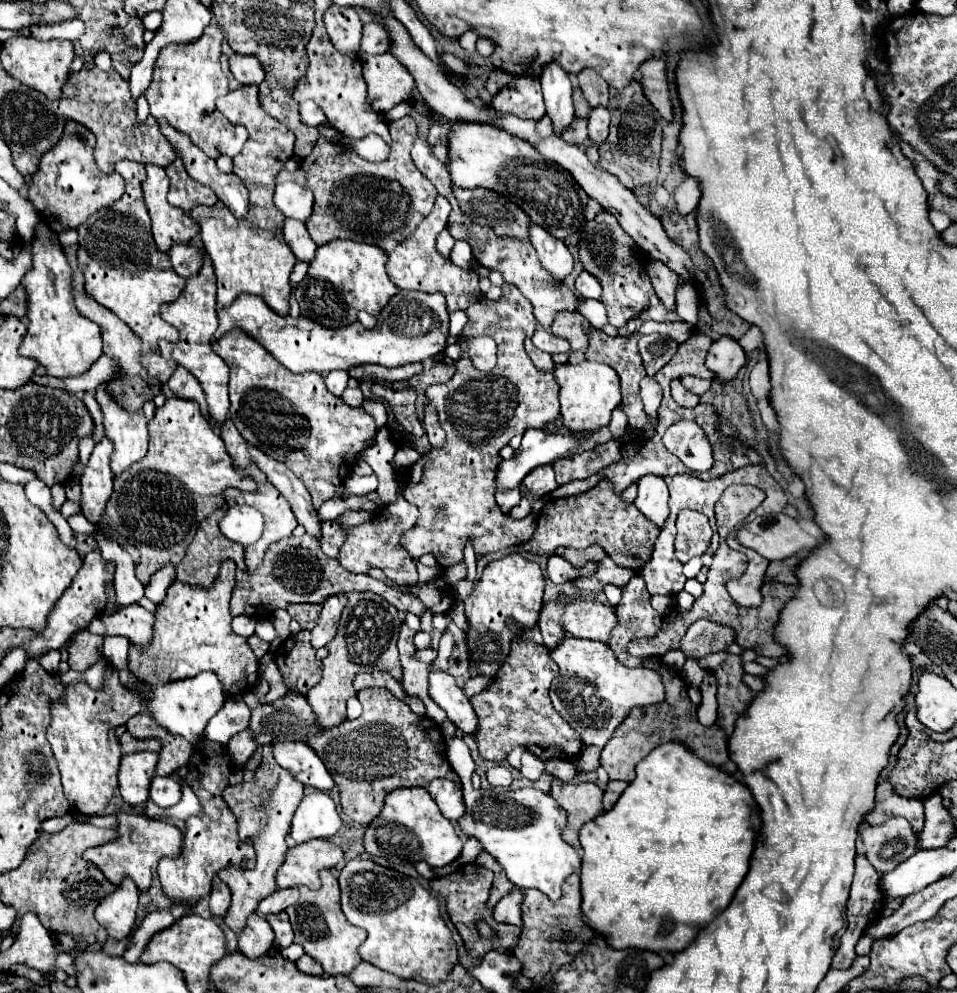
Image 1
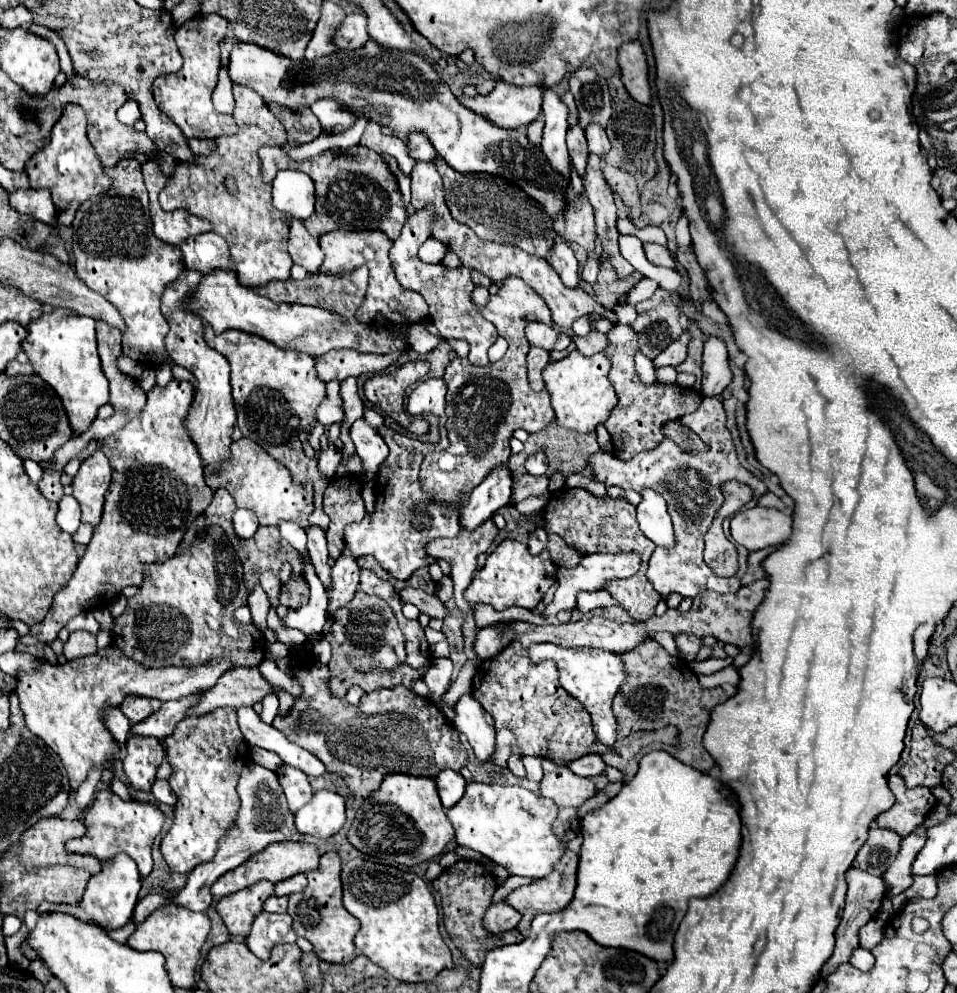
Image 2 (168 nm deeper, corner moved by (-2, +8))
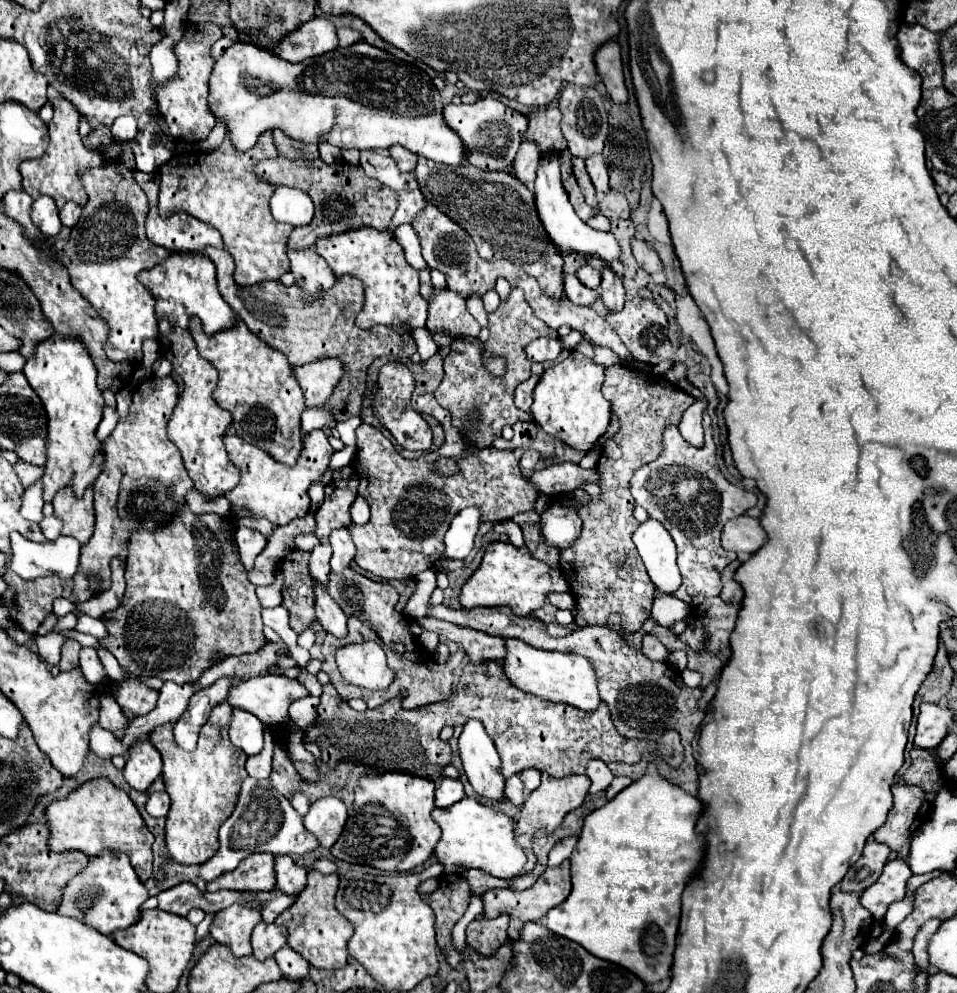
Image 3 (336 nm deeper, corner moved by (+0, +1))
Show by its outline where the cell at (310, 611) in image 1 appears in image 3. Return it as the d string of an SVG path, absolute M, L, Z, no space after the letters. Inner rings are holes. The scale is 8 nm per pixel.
M292 550L280 564L286 578L282 588L282 606L290 612L290 626L294 632L302 632L314 620L314 590L308 572L310 552Z

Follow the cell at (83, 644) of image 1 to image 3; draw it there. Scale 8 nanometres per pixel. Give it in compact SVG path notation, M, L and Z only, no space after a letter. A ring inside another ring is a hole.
M66 640L62 646L62 660L60 660L60 670L72 670L78 666L78 652L82 650L82 644L76 640Z

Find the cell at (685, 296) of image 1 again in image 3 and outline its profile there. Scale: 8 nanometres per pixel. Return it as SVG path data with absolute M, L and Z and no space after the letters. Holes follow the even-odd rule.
M546 152L538 164L538 178L536 178L536 202L538 202L538 216L548 232L548 236L552 236L554 244L558 244L558 248L562 252L578 252L578 254L590 254L590 256L598 256L606 262L620 262L622 250L618 240L612 236L612 232L598 232L592 230L586 222L582 222L578 218L578 214L574 212L566 190L562 186L562 176L560 176L560 154L558 152Z

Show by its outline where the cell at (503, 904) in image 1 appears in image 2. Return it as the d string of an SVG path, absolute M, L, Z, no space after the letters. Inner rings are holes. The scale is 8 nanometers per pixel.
M502 901L488 907L484 915L484 929L490 933L504 933L514 929L518 921L520 921L520 913Z

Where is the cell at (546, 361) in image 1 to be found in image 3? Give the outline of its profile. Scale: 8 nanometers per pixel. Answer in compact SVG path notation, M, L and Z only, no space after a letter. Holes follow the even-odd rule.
M532 374L528 380L524 380L524 382L516 388L516 398L514 398L514 402L516 402L518 408L530 412L530 408L532 408L532 390L534 390L536 382L538 382L538 376Z

